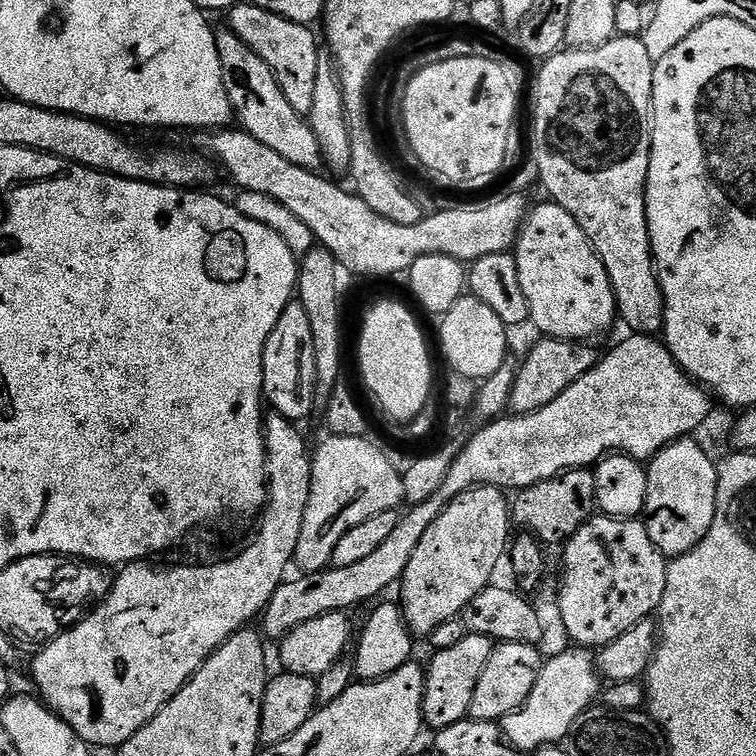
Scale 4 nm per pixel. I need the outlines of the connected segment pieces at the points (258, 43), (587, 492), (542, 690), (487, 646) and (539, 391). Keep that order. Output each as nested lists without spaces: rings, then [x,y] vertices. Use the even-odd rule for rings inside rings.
[[[273,12],[263,17],[264,25],[256,28],[250,37],[252,49],[272,68],[274,78],[286,94],[286,102],[294,106],[301,114],[306,114],[310,106],[314,106],[314,82],[318,82],[318,62],[322,58],[322,48],[316,45],[316,36],[313,29],[306,24],[290,22]]]
[[[572,468],[560,476],[546,478],[529,488],[515,493],[510,504],[510,516],[517,529],[535,536],[541,545],[563,545],[597,511],[594,471],[586,468]]]
[[[572,646],[567,652],[558,654],[552,659],[545,659],[544,667],[536,676],[534,690],[530,690],[530,698],[526,698],[526,702],[522,702],[522,706],[518,710],[506,714],[503,720],[499,721],[500,729],[504,732],[504,739],[513,748],[517,748],[521,754],[528,754],[528,752],[536,754],[541,748],[559,745],[561,742],[567,741],[574,722],[578,722],[582,713],[597,703],[601,691],[602,677],[596,670],[596,662],[589,649]]]
[[[465,634],[462,642],[450,646],[450,650],[442,650],[433,655],[433,660],[426,664],[424,673],[424,711],[425,725],[432,730],[446,726],[454,726],[454,722],[465,719],[470,710],[470,702],[474,698],[474,686],[478,686],[478,678],[490,658],[494,642],[489,636],[473,636]]]
[[[540,338],[528,352],[528,357],[516,369],[516,381],[510,390],[508,407],[515,415],[524,416],[536,412],[542,406],[550,406],[558,394],[562,394],[582,374],[589,372],[596,364],[598,352],[588,342],[573,342],[555,338]]]

